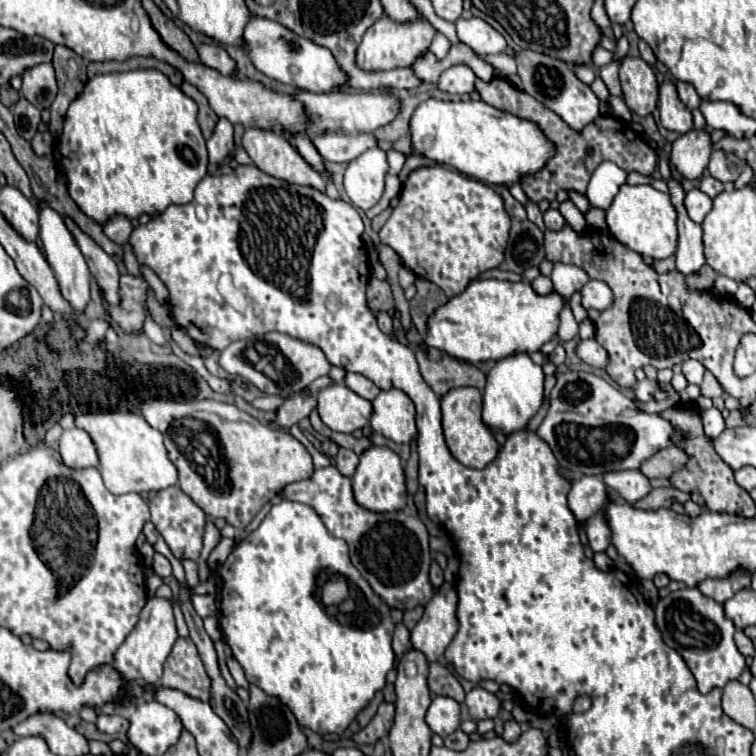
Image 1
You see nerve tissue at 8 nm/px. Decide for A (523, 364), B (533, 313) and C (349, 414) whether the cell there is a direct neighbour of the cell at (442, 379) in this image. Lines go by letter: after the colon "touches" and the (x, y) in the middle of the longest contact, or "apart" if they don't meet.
A: touches (485, 383)
B: touches (460, 360)
C: apart

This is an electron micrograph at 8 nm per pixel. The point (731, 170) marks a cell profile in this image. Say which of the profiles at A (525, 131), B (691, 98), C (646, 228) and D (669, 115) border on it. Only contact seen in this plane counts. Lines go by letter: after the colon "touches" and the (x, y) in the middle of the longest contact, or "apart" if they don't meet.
A: apart
B: apart
C: apart
D: apart

